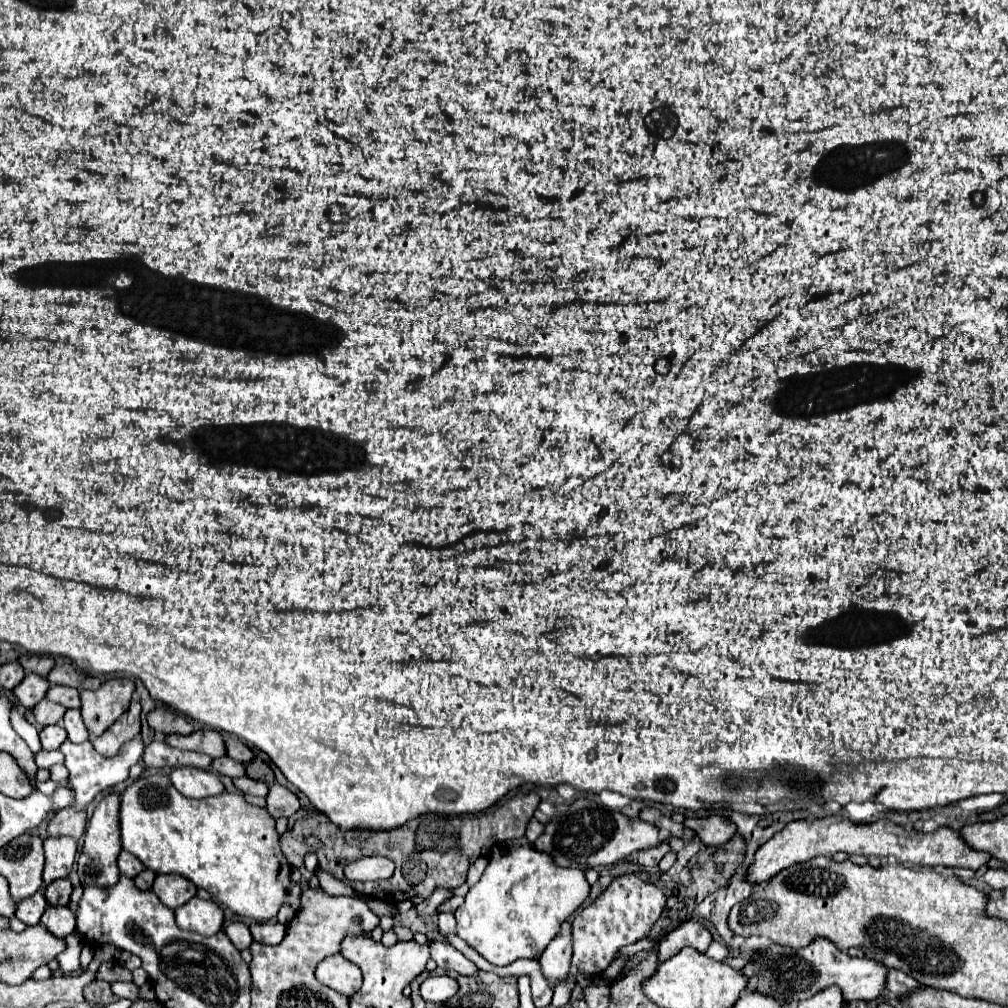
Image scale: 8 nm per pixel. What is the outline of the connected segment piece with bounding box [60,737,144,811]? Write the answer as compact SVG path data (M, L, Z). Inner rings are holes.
M136 737L128 743L122 745L120 753L116 757L104 757L100 753L96 753L96 749L92 747L90 741L84 741L84 743L72 743L72 741L64 741L60 745L60 751L64 755L64 765L66 769L70 771L68 775L68 783L70 783L70 789L72 789L72 795L74 795L74 809L76 811L82 811L98 793L110 789L112 785L118 785L122 781L128 779L128 771L132 765L136 765L144 753L144 747L142 747L142 739Z

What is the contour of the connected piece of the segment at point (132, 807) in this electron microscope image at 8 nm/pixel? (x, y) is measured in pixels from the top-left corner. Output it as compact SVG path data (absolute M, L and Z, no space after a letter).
M162 773L140 777L132 781L120 795L120 837L122 849L134 853L144 867L154 873L178 873L196 887L212 893L214 901L226 905L230 911L256 921L276 917L282 903L300 907L300 885L290 881L290 865L280 851L274 819L266 809L248 805L242 793L220 793L208 799L182 797L170 779Z

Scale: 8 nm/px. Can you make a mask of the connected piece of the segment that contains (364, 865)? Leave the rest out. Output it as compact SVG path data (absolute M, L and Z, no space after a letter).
M362 857L344 869L350 881L378 881L388 879L394 873L394 863L386 857Z

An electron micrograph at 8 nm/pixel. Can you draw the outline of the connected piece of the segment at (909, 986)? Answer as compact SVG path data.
M890 969L888 971L888 981L886 981L886 989L892 991L896 997L904 997L908 991L920 987L920 983L912 977L908 977L906 973L902 971L896 971L896 969Z

